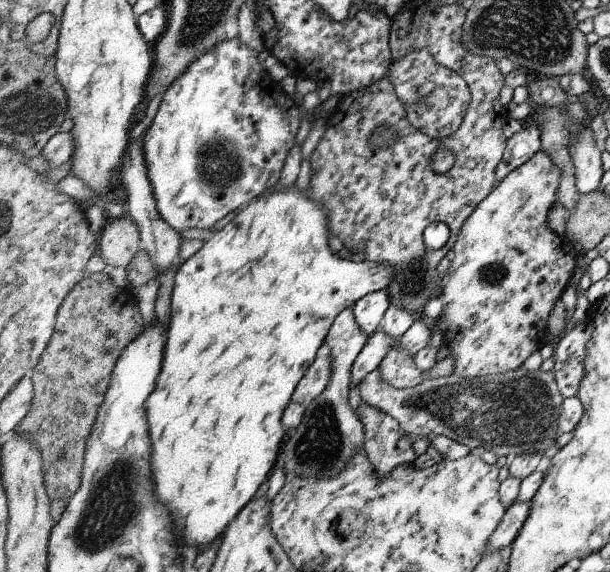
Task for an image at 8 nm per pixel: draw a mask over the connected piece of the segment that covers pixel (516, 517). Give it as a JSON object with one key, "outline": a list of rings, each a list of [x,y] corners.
{"outline":[[[531,500],[516,501],[508,509],[505,509],[505,516],[502,517],[501,524],[496,528],[493,536],[490,537],[490,547],[486,549],[485,555],[490,555],[490,553],[494,553],[498,549],[502,550],[507,546],[510,547],[520,533],[520,528],[528,519],[530,503],[532,503]]]}

